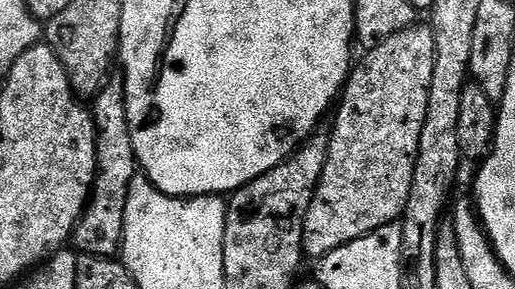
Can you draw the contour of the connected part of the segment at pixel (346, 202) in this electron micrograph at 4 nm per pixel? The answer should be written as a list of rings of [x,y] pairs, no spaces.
[[[415,25],[388,37],[376,49],[365,52],[363,59],[353,64],[350,77],[346,80],[346,86],[342,88],[340,102],[337,104],[338,116],[334,119],[334,131],[330,135],[330,148],[328,149],[328,161],[324,165],[324,173],[318,182],[318,188],[314,194],[312,205],[306,214],[304,221],[304,233],[302,234],[302,250],[307,256],[321,257],[380,229],[384,225],[401,220],[402,213],[408,205],[408,193],[412,193],[412,173],[416,165],[416,157],[420,149],[420,133],[424,129],[424,121],[428,113],[428,93],[432,85],[432,73],[434,72],[434,29],[429,25]]]

